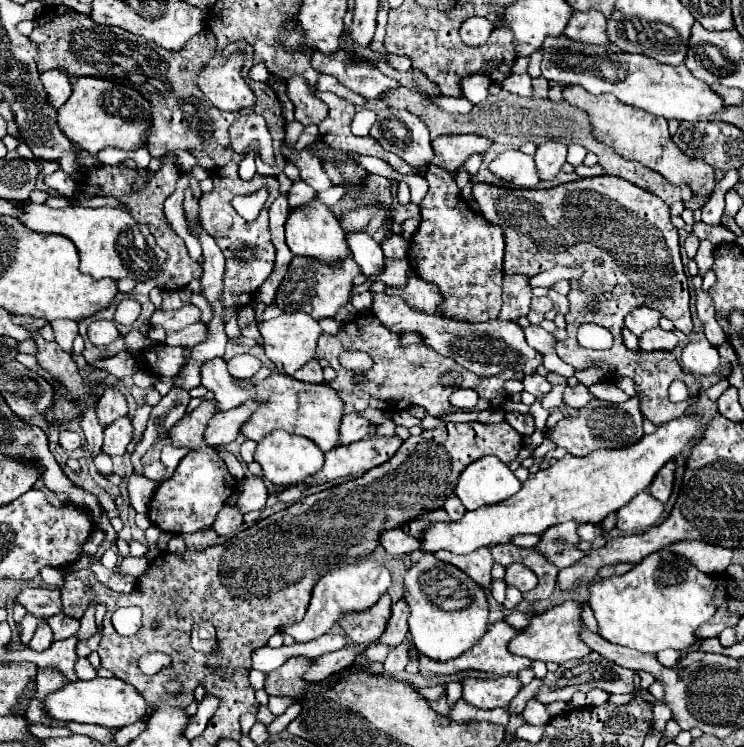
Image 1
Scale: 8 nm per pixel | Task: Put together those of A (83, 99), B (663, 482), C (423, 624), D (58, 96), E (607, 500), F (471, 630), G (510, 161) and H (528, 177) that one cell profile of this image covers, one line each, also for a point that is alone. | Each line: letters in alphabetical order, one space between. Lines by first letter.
A
B
C F
D
E
G H

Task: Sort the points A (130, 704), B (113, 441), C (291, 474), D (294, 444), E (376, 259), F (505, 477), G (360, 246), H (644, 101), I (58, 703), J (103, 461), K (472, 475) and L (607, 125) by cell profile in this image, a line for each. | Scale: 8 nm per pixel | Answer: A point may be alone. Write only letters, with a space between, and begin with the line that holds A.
A I
B
C D
E G
F K
H
J
L

